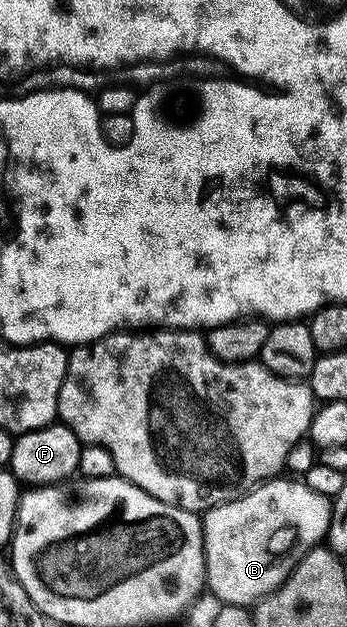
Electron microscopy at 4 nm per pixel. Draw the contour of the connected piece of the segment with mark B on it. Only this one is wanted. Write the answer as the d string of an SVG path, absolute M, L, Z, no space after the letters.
M271 479L254 486L249 493L235 501L213 505L205 510L202 522L202 550L206 556L206 584L224 605L253 606L279 589L300 560L300 554L321 546L329 531L331 498L320 495L306 486L305 480L282 481Z

